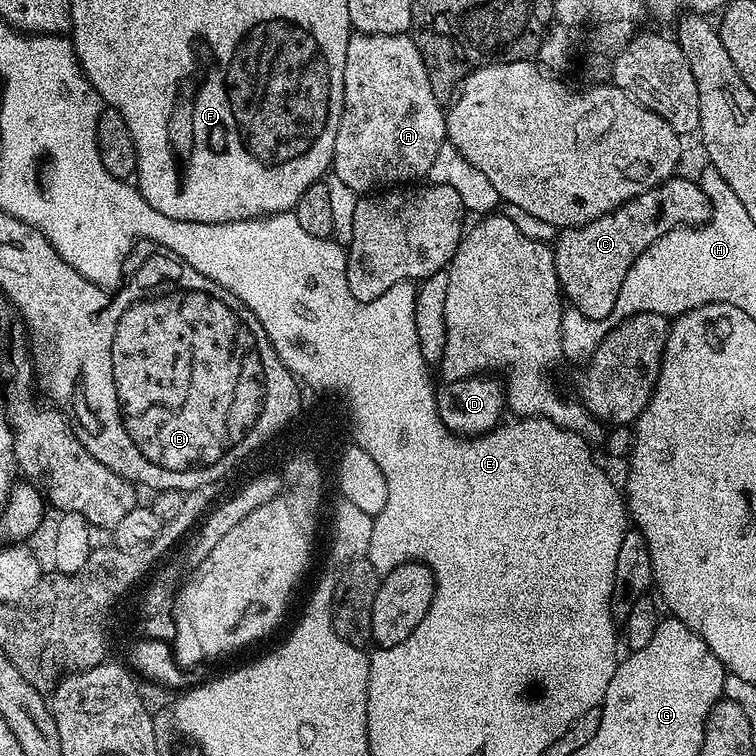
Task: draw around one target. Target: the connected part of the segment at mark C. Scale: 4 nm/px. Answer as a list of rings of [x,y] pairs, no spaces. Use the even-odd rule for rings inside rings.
[[[675,175],[671,180],[665,180],[663,184],[659,184],[657,188],[646,190],[642,194],[635,196],[633,200],[628,200],[621,208],[616,208],[613,212],[607,212],[602,218],[598,218],[589,224],[583,224],[577,228],[563,229],[557,235],[554,241],[552,253],[554,254],[554,266],[556,267],[556,277],[560,283],[561,293],[566,297],[567,303],[571,307],[576,308],[585,320],[607,320],[611,317],[614,310],[614,302],[620,300],[620,291],[622,290],[622,281],[626,279],[626,270],[630,270],[630,266],[634,266],[634,262],[638,258],[638,254],[645,252],[650,246],[654,246],[654,242],[658,242],[658,238],[662,238],[668,232],[672,232],[675,228],[681,226],[699,226],[707,222],[708,217],[712,215],[712,203],[706,198],[706,194],[702,194],[699,183],[695,180],[684,180],[682,177]]]

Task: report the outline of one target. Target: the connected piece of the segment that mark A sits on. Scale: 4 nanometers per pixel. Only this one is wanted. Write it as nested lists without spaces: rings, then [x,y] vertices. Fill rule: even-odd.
[[[365,32],[353,34],[351,38],[349,38],[348,45],[346,46],[344,109],[340,115],[338,134],[334,138],[334,150],[336,153],[332,155],[331,171],[338,178],[342,178],[342,182],[346,182],[346,186],[350,186],[350,190],[354,190],[357,194],[372,194],[377,190],[388,190],[393,186],[408,186],[413,182],[423,181],[428,175],[430,166],[434,166],[434,158],[438,158],[441,148],[445,147],[446,144],[445,115],[446,112],[442,107],[441,101],[436,100],[434,98],[434,90],[430,90],[430,78],[426,70],[426,62],[422,58],[418,46],[413,42],[411,35],[366,34]]]

